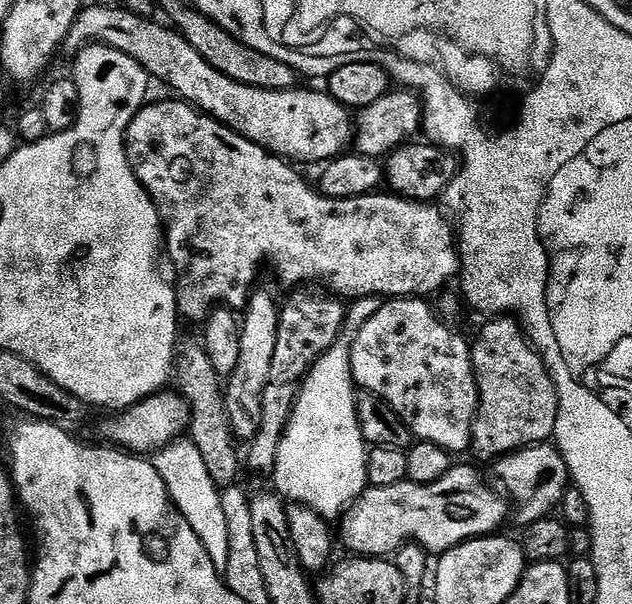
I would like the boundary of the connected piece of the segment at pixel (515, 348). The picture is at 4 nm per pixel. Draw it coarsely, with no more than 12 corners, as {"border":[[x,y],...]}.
{"border":[[521,324],[473,338],[472,449],[497,459],[553,438],[558,392]]}

